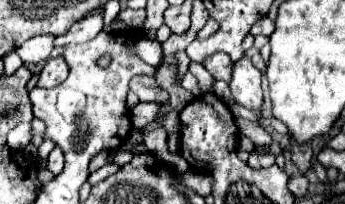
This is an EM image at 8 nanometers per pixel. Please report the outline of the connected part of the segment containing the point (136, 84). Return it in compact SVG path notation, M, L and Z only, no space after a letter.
M135 78L131 80L131 90L139 96L141 102L161 104L169 100L169 94L155 82L155 78Z

